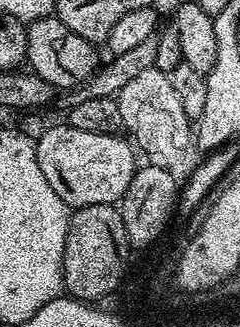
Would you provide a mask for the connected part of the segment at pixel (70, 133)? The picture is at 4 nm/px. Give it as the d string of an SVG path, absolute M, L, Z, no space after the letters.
M62 125L47 128L35 140L43 177L47 177L53 187L66 187L73 194L73 199L77 202L74 204L78 208L120 204L131 185L133 174L139 170L134 144L121 135L83 133L83 129Z

